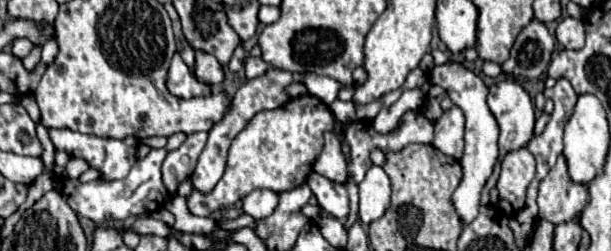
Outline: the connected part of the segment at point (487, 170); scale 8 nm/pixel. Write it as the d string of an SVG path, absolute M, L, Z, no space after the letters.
M435 65L435 69L429 75L429 81L433 85L441 85L451 101L463 109L467 125L465 125L465 155L461 157L461 167L463 167L463 179L457 187L457 191L453 193L453 205L459 213L459 217L463 219L463 223L471 223L477 215L479 215L479 199L481 199L481 191L493 171L493 165L497 163L499 151L497 151L497 139L499 139L499 125L493 117L493 113L487 107L487 87L483 85L483 81L473 75L469 69L465 69L463 65Z

